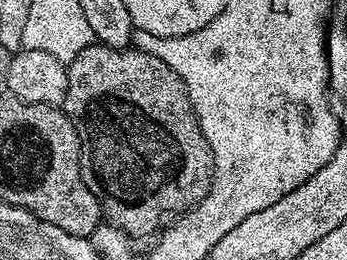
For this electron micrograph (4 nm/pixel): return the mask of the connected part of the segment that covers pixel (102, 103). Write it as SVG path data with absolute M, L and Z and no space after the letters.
M91 44L84 47L66 66L68 88L66 89L66 98L62 101L61 109L66 117L69 118L70 125L74 127L78 137L80 176L84 180L88 192L92 192L92 196L96 196L96 200L102 209L103 219L109 225L114 226L115 229L122 230L123 233L130 235L131 239L138 240L138 238L144 237L145 234L151 233L150 235L153 235L163 225L162 218L167 217L166 219L169 219L171 216L181 216L187 210L192 210L198 206L200 200L204 200L204 196L210 191L214 157L210 154L206 141L202 139L202 133L198 131L196 119L189 107L190 97L186 94L186 89L183 88L182 81L176 76L176 72L172 72L172 68L168 68L168 64L156 60L156 56L145 49L142 49L143 51L134 49L113 50L110 46L101 44Z

